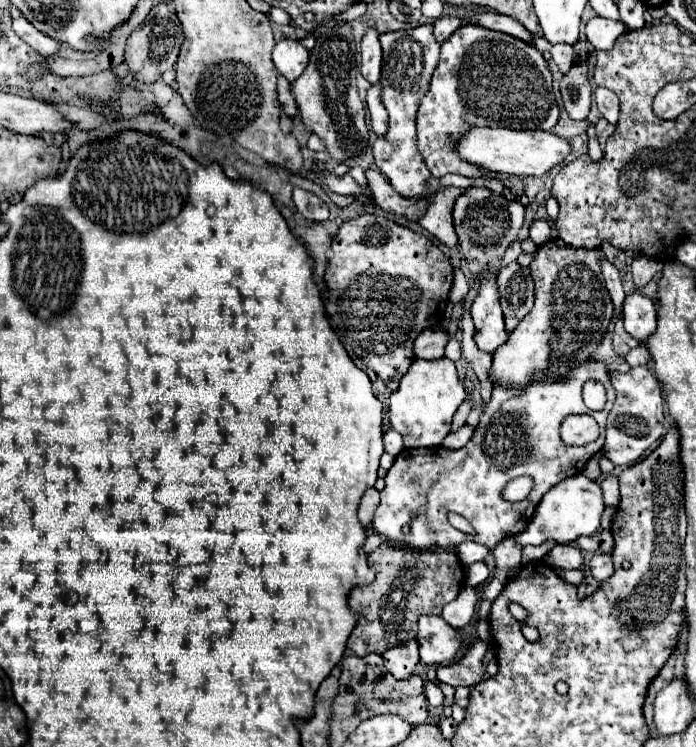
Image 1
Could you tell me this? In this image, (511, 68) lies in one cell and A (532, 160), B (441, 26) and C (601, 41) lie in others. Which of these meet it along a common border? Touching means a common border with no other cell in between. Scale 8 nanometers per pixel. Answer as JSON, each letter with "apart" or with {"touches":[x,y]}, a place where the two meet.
{"A":{"touches":[500,127]},"B":{"touches":[451,34]},"C":"apart"}

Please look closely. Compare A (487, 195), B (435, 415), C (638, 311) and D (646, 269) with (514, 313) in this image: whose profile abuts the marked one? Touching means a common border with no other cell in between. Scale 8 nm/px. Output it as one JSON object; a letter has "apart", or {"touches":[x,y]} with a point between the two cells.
{"A":{"touches":[500,301]},"B":"apart","C":"apart","D":"apart"}

